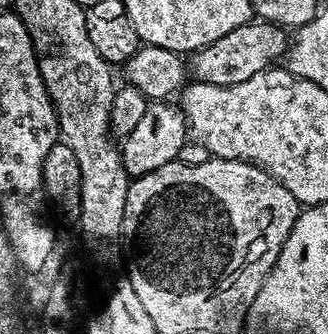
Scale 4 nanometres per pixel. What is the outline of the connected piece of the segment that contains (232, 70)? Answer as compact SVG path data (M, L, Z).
M253 21L226 33L226 37L218 37L218 41L210 41L210 45L191 52L190 75L197 83L223 87L238 85L238 81L250 81L254 73L262 73L267 67L283 60L289 47L290 35L285 28L274 23Z

